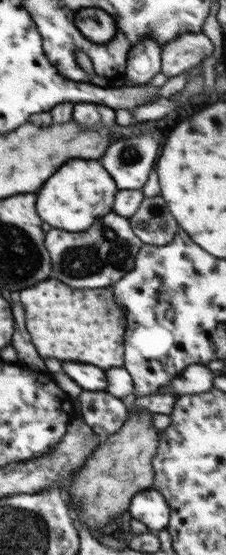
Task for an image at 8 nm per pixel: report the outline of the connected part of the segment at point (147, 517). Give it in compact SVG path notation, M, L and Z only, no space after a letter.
M155 488L133 495L128 510L133 519L143 522L152 532L167 528L171 516L167 500Z

